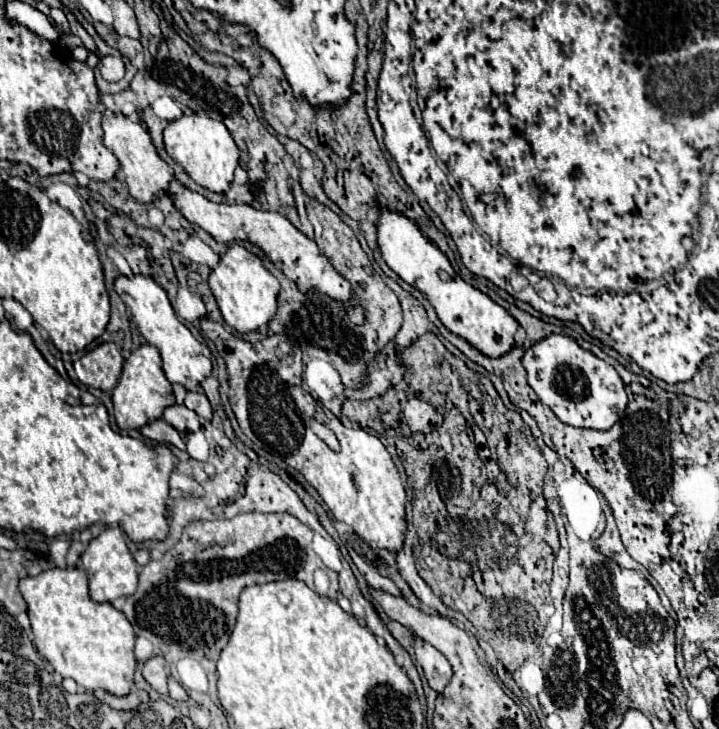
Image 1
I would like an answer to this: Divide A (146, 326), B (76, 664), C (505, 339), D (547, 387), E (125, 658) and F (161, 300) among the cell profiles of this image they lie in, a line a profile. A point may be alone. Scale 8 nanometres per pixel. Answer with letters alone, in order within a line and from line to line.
A F
B E
C
D

